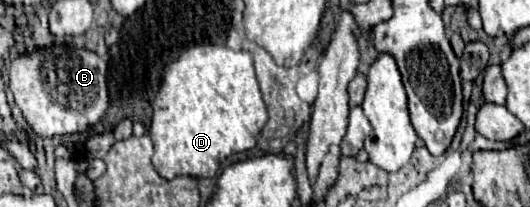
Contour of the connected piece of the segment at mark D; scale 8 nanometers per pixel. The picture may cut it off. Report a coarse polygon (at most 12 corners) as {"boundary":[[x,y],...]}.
{"boundary":[[198,44],[152,102],[156,172],[214,176],[268,114],[252,54]]}

